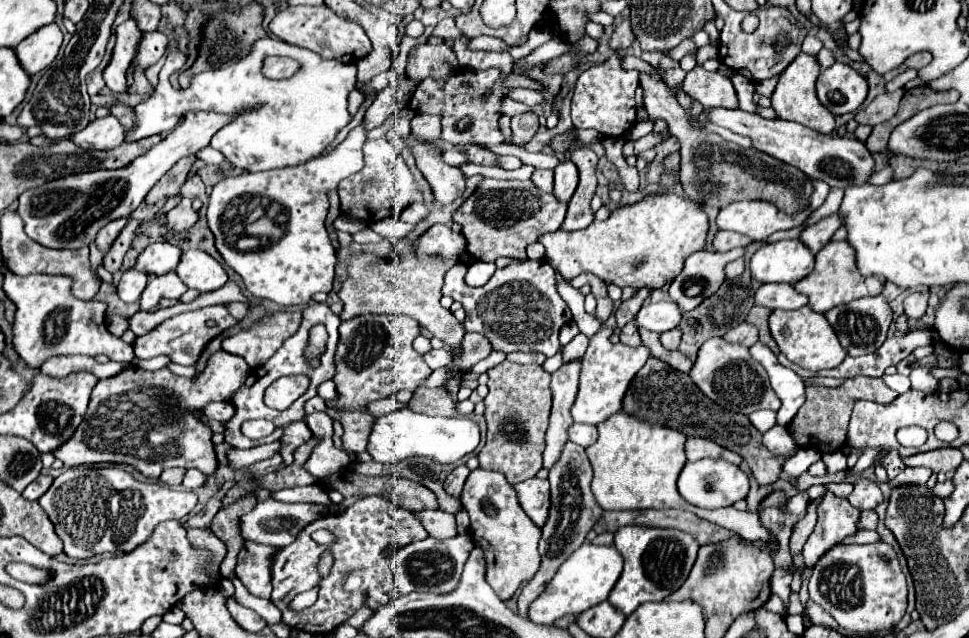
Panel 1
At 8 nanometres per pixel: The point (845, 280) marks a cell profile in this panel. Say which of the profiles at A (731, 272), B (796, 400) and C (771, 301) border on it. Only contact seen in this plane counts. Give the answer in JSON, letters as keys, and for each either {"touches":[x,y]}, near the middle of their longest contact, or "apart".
{"A":"apart","B":"apart","C":{"touches":[802,293]}}

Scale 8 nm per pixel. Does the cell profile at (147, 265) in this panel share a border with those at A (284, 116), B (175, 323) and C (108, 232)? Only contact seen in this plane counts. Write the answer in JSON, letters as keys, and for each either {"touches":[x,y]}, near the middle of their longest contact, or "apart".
{"A":"apart","B":"apart","C":"apart"}

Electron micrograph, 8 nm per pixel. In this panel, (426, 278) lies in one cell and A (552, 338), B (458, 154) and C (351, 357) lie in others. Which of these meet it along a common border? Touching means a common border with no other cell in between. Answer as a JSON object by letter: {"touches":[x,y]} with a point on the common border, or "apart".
{"A":{"touches":[444,276]},"B":"apart","C":{"touches":[385,314]}}

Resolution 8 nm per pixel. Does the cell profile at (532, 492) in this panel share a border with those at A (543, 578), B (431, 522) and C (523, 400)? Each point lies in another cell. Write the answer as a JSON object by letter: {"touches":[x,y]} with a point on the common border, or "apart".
{"A":{"touches":[550,503]},"B":"apart","C":{"touches":[524,480]}}

